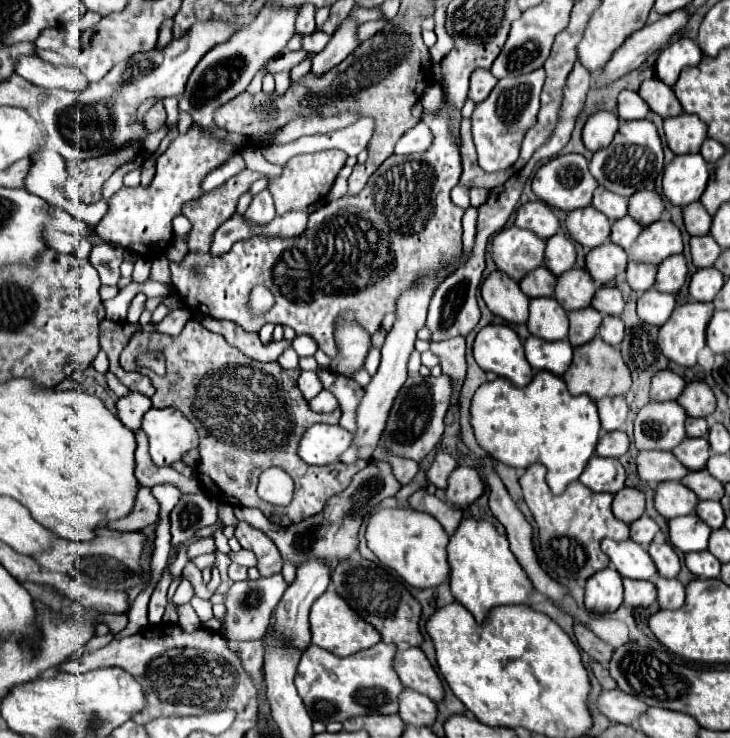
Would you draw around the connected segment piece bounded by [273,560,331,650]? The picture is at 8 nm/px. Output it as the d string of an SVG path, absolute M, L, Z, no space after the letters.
M305 562L305 566L297 568L297 578L295 582L285 590L281 602L275 608L275 622L273 622L273 630L277 632L277 636L285 638L285 642L289 642L291 646L295 646L297 650L305 650L311 644L311 626L309 626L309 610L313 606L313 602L327 590L329 586L329 564L325 562Z

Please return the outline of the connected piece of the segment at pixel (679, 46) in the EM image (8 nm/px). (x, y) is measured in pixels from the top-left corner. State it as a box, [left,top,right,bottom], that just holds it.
[655,38,703,86]

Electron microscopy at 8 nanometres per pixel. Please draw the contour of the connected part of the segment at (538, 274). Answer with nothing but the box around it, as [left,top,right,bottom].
[521,266,557,298]

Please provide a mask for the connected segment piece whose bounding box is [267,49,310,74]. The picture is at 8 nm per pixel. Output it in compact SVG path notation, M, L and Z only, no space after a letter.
M300 50L295 52L287 52L278 58L271 59L268 62L268 72L271 74L276 74L278 72L290 72L290 70L305 60L310 53Z

